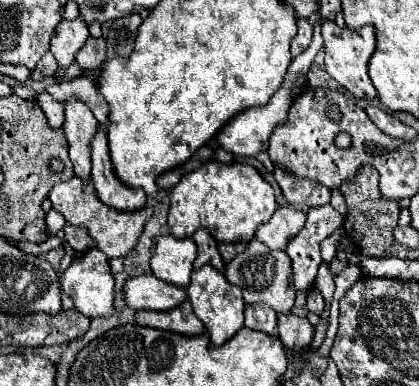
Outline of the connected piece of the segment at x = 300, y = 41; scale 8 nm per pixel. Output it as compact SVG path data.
M298 20L298 34L292 40L292 56L302 54L302 50L306 50L312 42L312 26L308 24L308 20Z

